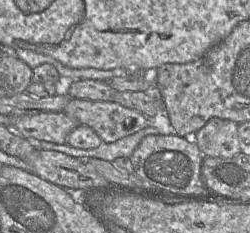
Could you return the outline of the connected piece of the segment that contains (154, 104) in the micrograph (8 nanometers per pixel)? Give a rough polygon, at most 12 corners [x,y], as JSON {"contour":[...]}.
{"contour":[[156,85],[145,92],[116,91],[113,101],[148,120],[164,109]]}

